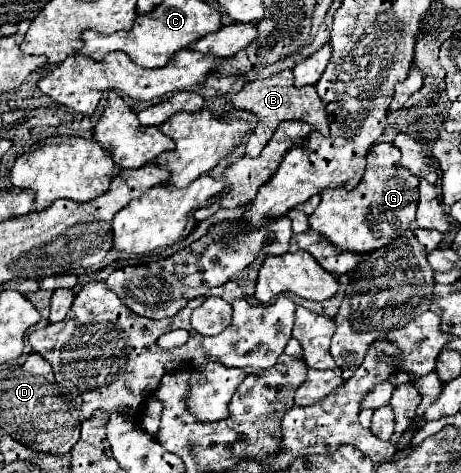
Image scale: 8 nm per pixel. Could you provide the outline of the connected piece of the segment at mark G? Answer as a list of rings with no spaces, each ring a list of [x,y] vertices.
[[[392,143],[372,145],[366,157],[366,173],[352,189],[326,189],[316,211],[310,215],[310,227],[330,239],[338,249],[372,253],[400,237],[416,219],[418,177],[398,165],[400,151]]]

